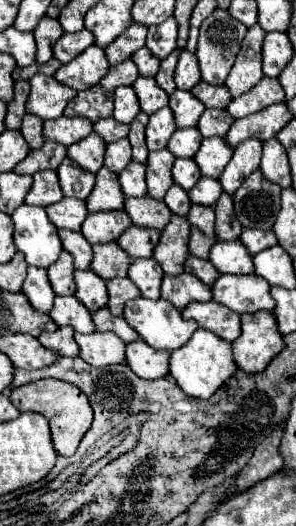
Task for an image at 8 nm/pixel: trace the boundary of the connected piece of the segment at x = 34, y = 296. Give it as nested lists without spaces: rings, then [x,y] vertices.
[[[28,266],[28,274],[22,286],[24,296],[28,298],[28,302],[32,304],[34,310],[38,312],[50,312],[52,302],[54,302],[54,290],[48,282],[48,274],[44,268],[36,268],[36,266]]]

